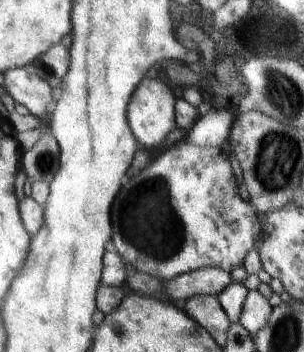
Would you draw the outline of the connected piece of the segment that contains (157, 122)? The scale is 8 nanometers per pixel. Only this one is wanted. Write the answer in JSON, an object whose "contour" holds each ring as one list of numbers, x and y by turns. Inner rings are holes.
{"contour":[[145,77,131,96,127,110,128,122,139,145,143,145,144,148,163,145,171,138,172,129,176,126,174,120,176,98,172,90,171,87,167,87,163,81,159,81,157,78,147,79]]}

